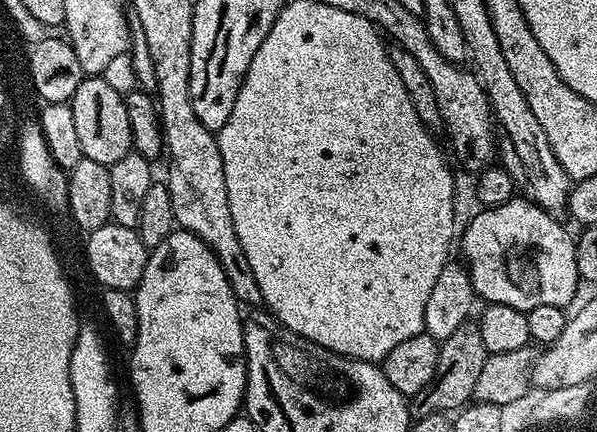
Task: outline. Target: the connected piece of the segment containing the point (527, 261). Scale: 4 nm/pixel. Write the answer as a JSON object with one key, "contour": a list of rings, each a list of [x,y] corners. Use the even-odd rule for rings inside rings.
{"contour":[[[515,197],[504,205],[489,209],[478,209],[470,219],[466,232],[461,232],[462,251],[466,254],[470,280],[474,286],[475,296],[487,304],[499,303],[512,305],[512,309],[531,311],[536,305],[556,305],[569,308],[574,294],[580,286],[577,271],[577,242],[570,236],[553,214],[550,214],[529,198]]]}

